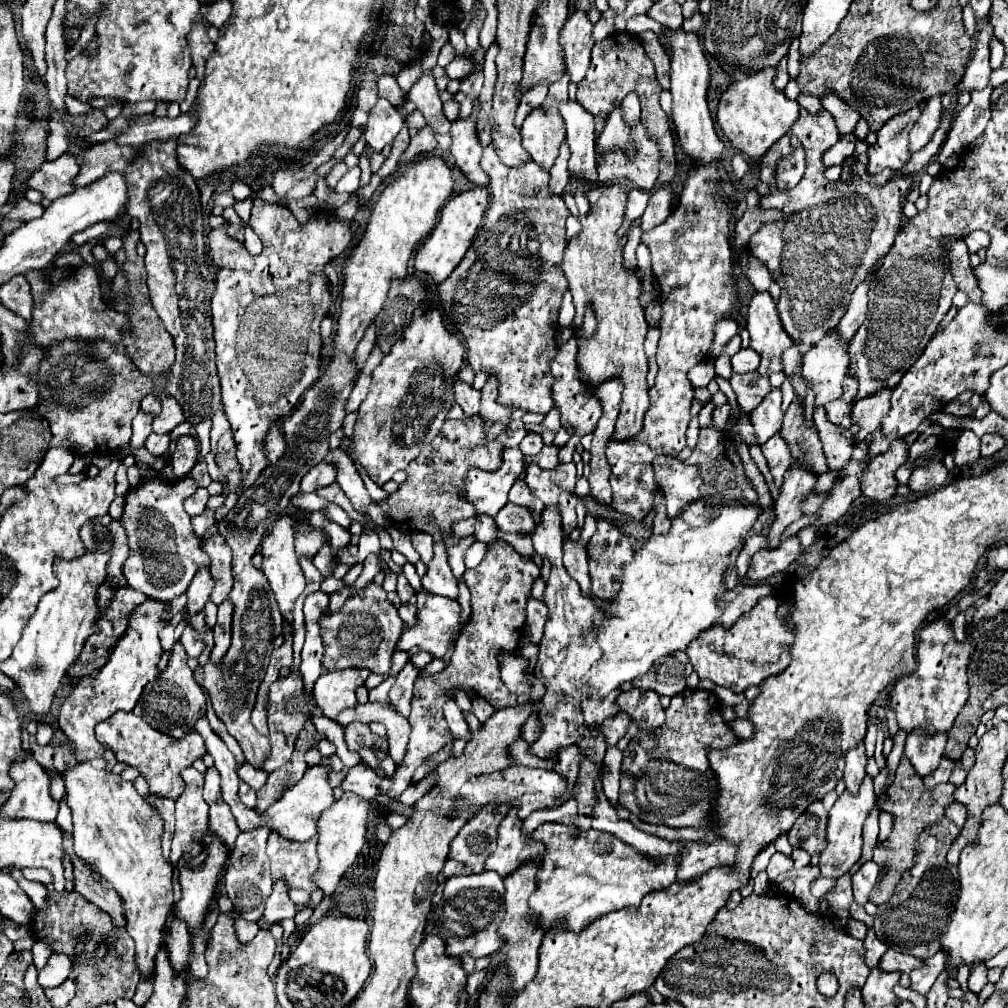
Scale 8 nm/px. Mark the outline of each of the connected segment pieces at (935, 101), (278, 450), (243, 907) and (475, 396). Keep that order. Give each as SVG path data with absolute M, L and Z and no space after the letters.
M930 97L926 101L926 107L924 107L920 119L914 123L914 127L910 131L910 137L908 137L910 153L920 151L930 141L930 137L938 129L938 123L940 123L940 97Z
M272 423L264 437L264 451L268 461L270 463L278 461L278 457L282 457L282 449L286 449L286 441L282 441L282 431L278 429L278 425Z
M256 829L240 833L236 839L236 847L228 859L228 871L226 871L226 895L230 897L234 909L244 917L246 921L258 921L264 913L264 903L272 893L272 879L270 879L270 865L266 861L266 839L270 831L268 829Z
M456 381L454 383L454 401L462 407L466 417L472 417L480 409L480 391L472 389L470 385L466 385L462 381Z

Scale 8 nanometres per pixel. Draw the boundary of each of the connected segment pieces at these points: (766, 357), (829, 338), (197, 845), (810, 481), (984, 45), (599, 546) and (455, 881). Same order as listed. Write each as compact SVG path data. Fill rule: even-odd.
M754 293L748 305L746 331L750 335L750 349L760 355L760 365L756 369L758 375L768 377L770 373L782 371L782 353L792 343L778 321L776 305L770 293Z
M834 329L804 355L802 379L816 393L814 407L824 407L842 395L842 381L846 377L848 363L848 345L834 341Z
M188 767L182 771L182 779L186 783L184 793L176 799L176 831L174 831L174 839L172 839L172 853L170 853L170 861L172 865L176 865L184 853L188 853L190 857L196 857L202 853L202 837L208 831L208 805L202 799L202 785L204 785L204 775L198 773L196 769Z
M802 465L790 467L790 471L784 477L784 485L780 489L780 497L774 501L774 523L770 527L770 533L766 537L768 549L776 549L780 545L780 535L784 529L802 517L800 503L810 495L812 485L816 483L816 477L812 471L808 471Z
M990 21L982 25L982 29L976 35L976 45L974 45L974 55L972 61L966 67L966 73L962 81L958 83L958 93L962 91L974 91L974 89L984 89L990 81L990 41L994 37L994 27Z
M600 519L596 533L588 541L588 565L594 597L606 597L606 593L614 589L618 573L622 571L622 565L630 561L632 553L632 541L616 527L610 527L608 521Z
M480 873L480 875L470 875L470 877L450 877L444 885L444 897L440 903L442 917L438 921L438 935L446 941L446 955L448 957L460 957L460 955L470 955L462 957L462 965L466 975L474 971L482 971L490 965L492 953L498 951L502 941L498 941L498 917L502 917L502 891L504 883L502 877L496 873ZM478 883L478 891L476 885ZM478 931L478 949L464 949L472 937L476 937ZM472 957L482 957L482 959L472 959Z

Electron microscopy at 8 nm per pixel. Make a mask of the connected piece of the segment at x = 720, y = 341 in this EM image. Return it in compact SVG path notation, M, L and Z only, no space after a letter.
M720 319L714 327L714 341L712 341L712 355L718 357L722 347L738 333L738 323L734 319Z

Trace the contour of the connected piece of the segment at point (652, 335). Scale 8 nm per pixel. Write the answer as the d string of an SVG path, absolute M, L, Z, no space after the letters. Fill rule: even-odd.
M651 327L648 330L644 341L645 353L648 359L655 357L658 348L659 337L660 330L658 329L658 327Z

